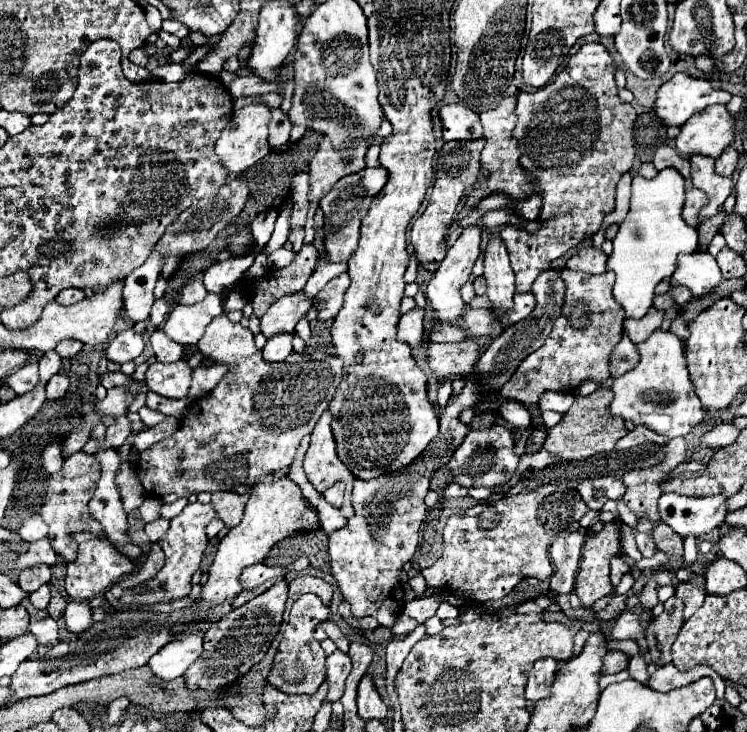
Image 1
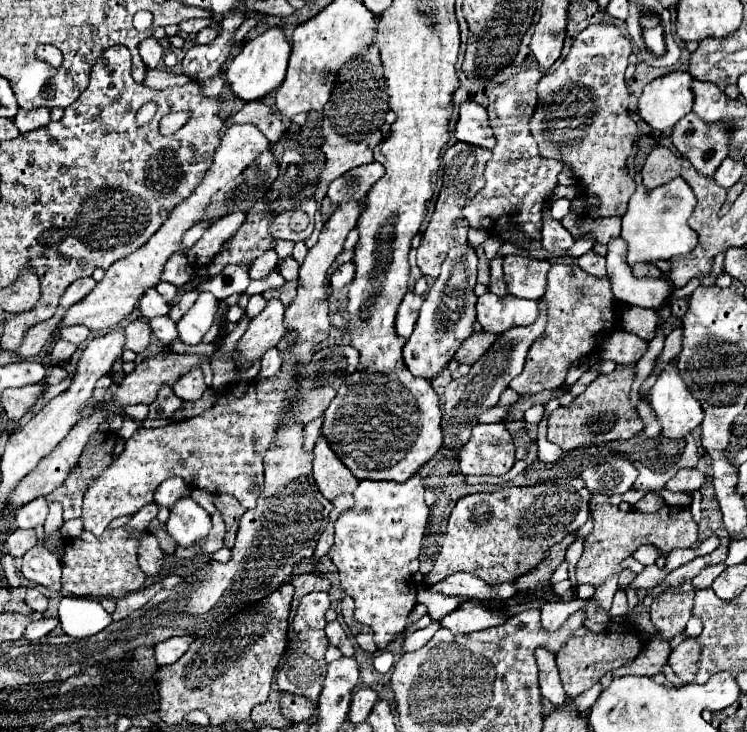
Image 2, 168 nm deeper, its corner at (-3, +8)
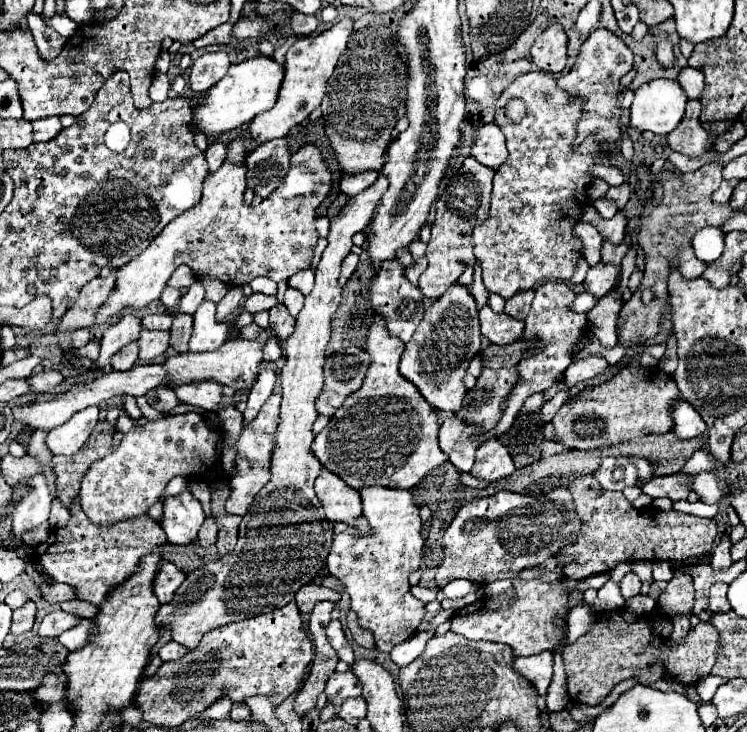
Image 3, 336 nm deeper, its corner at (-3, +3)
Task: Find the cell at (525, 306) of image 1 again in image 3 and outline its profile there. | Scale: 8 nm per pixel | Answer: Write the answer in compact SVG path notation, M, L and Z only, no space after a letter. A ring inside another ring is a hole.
M489 305L479 309L479 319L481 319L481 333L497 345L507 345L519 339L523 333L525 323L519 319L513 319L507 313L495 313Z

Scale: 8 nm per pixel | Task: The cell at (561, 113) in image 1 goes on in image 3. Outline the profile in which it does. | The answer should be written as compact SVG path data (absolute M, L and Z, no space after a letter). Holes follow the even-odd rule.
M595 29L587 41L581 45L575 65L571 71L557 79L559 89L567 95L581 99L583 117L577 121L577 135L573 141L573 149L579 147L581 141L593 137L599 145L615 147L621 141L621 107L619 107L619 79L633 67L633 53L623 43L621 37L611 33L609 29Z

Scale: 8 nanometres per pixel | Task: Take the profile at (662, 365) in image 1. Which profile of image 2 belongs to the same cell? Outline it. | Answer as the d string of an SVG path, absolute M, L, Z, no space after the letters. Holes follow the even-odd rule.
M667 364L649 392L649 402L667 438L683 438L703 422L703 410L683 384L675 364Z

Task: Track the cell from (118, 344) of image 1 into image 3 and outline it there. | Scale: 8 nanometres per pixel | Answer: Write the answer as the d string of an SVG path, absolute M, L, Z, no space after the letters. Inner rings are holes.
M141 329L137 345L139 345L139 359L153 361L153 359L161 357L167 351L167 347L169 347L169 333Z

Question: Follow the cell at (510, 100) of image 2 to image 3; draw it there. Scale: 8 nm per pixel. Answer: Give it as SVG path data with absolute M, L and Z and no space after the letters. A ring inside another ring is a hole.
M523 73L499 95L495 123L507 139L509 157L495 171L489 217L473 227L475 257L481 261L483 283L489 293L499 293L503 299L509 299L517 291L531 289L543 279L571 279L575 263L581 257L581 243L573 235L573 225L583 213L585 187L591 181L589 167L609 151L609 147L599 147L593 139L583 141L575 151L571 151L571 143L575 139L575 123L579 117L581 101L569 97L565 91L559 91L557 79L551 73Z

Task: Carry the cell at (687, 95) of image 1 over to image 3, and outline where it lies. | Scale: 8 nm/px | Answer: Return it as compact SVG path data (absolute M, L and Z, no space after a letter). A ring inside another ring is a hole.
M653 79L635 91L631 125L639 131L667 135L683 119L687 95L675 79Z

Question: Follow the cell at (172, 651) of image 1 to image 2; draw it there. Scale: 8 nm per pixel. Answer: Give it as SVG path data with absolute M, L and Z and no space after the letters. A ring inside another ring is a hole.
M175 636L175 638L169 638L165 642L155 644L157 664L159 666L167 666L167 664L177 662L187 652L187 648L189 648L191 642L193 642L191 636Z

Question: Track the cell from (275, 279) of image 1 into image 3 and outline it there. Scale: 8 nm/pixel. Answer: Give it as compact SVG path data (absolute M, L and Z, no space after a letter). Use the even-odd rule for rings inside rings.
M275 305L271 311L269 311L269 315L271 315L271 323L275 325L275 335L277 335L277 339L287 339L287 335L291 335L291 331L293 331L293 327L295 327L295 319L291 317L291 313L287 311L287 307L285 305Z

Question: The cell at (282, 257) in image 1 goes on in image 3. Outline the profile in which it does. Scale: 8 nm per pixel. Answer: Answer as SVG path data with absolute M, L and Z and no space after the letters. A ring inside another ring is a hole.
M287 287L285 297L283 297L283 303L285 303L285 307L291 311L293 317L301 311L301 307L303 307L303 299L305 299L303 293L299 293L295 287Z

